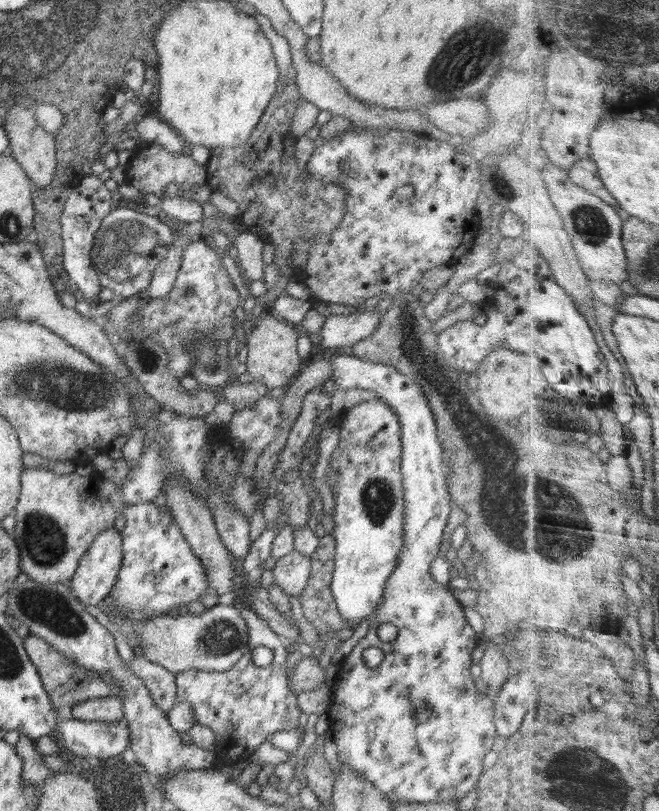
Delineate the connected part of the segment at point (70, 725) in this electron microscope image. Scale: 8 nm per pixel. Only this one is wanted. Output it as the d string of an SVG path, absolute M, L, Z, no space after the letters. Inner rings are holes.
M74 717L57 719L52 734L58 744L94 763L122 754L129 748L129 728L126 717L115 723L81 721Z

